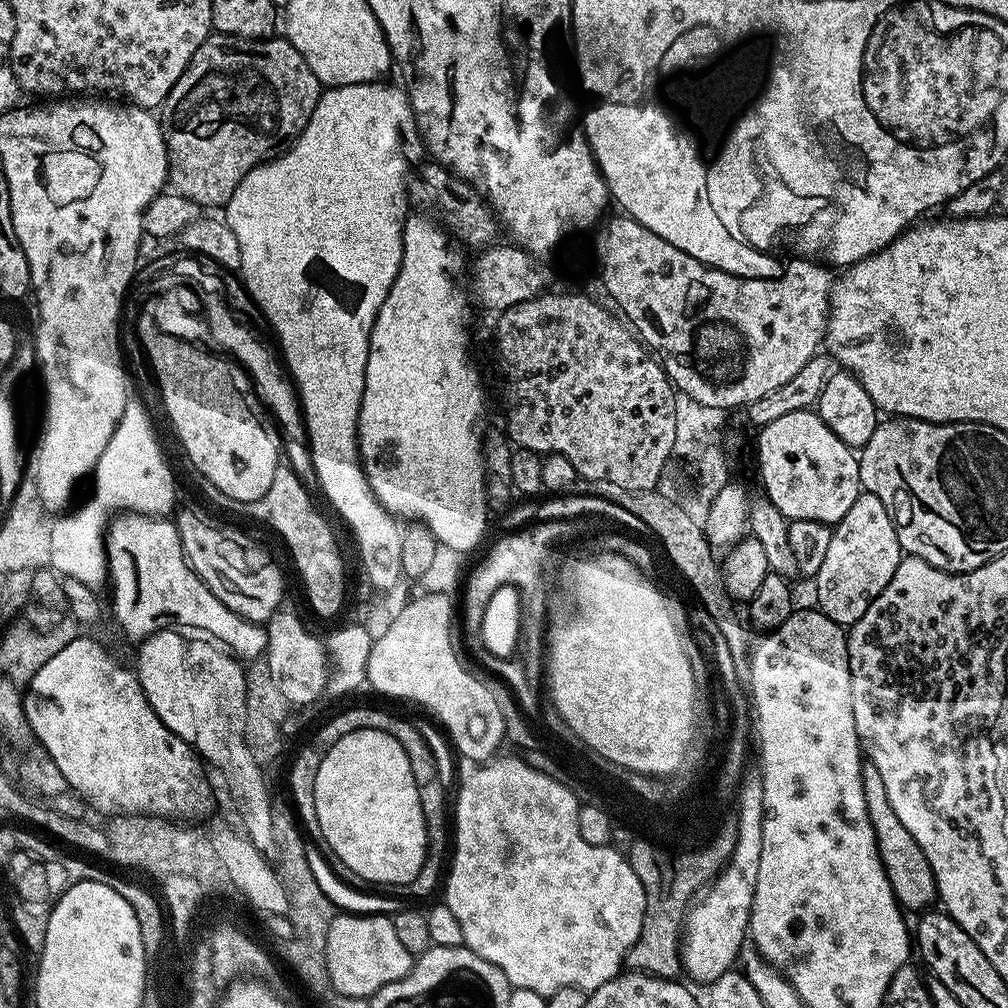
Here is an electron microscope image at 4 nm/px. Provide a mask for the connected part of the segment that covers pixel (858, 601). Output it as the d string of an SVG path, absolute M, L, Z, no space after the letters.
M861 491L860 496L846 510L846 518L842 518L832 528L830 546L826 549L826 558L822 561L822 570L814 577L816 584L816 604L815 607L826 614L835 624L841 626L851 626L866 614L870 602L886 590L886 582L894 578L894 570L898 570L902 559L902 549L898 542L898 534L886 506L882 506L882 501L874 494Z

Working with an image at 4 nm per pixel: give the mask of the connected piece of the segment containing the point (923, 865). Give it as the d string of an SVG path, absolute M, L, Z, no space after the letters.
M865 763L862 767L862 790L866 794L866 814L870 814L870 826L874 826L878 854L882 858L886 878L890 878L890 890L894 890L901 909L909 913L923 913L926 906L935 905L938 900L934 870L930 870L930 862L926 862L922 846L914 842L910 830L906 830L906 826L902 826L898 819L898 814L894 814L894 806L890 806L890 797L886 795L886 782L882 782L882 774L878 774L878 769L870 763Z

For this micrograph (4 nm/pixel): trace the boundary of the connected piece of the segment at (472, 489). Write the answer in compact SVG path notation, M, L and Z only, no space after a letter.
M412 214L409 215L407 222L404 224L404 250L402 252L402 266L398 270L398 278L394 280L394 286L390 288L390 294L386 294L386 302L382 302L382 306L378 310L378 318L372 327L372 334L370 336L370 350L366 358L366 378L364 379L364 389L362 390L362 402L360 403L360 413L356 419L356 441L360 447L360 462L364 465L364 472L368 476L370 482L370 490L374 490L374 494L378 498L380 505L388 512L392 513L397 518L405 516L408 522L419 522L423 527L430 529L432 537L437 542L437 545L449 548L461 554L472 552L480 544L480 539L484 536L484 531L488 528L488 519L490 513L488 510L488 495L486 494L486 482L484 481L484 440L482 439L482 432L480 436L480 423L484 420L484 384L480 381L480 372L474 365L468 361L468 300L470 304L470 292L460 279L465 279L466 276L466 260L464 264L464 256L458 249L452 245L453 237L431 215L428 214Z

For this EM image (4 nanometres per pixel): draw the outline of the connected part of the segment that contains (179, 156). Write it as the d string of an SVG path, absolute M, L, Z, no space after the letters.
M210 34L194 50L182 78L174 82L158 112L168 147L168 175L175 191L200 205L201 209L223 209L244 178L257 164L291 145L310 122L320 101L320 79L306 66L306 58L288 39L247 40L241 36Z

